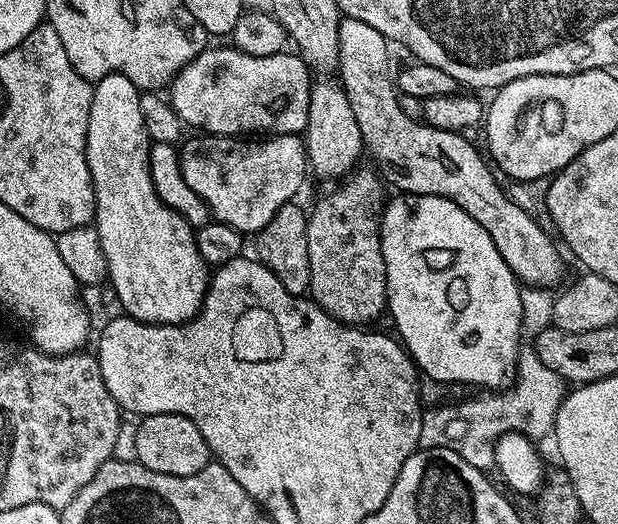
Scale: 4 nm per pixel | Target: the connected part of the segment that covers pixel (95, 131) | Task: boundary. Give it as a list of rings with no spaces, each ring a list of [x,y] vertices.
[[[113,73],[104,79],[100,79],[94,85],[92,107],[88,115],[88,139],[86,140],[86,158],[92,175],[94,198],[96,199],[92,224],[100,235],[100,247],[104,247],[108,285],[114,288],[114,293],[118,296],[119,303],[122,304],[121,312],[125,316],[134,317],[136,320],[149,325],[183,325],[185,321],[190,321],[202,310],[202,301],[206,297],[207,287],[210,286],[212,273],[206,264],[206,260],[202,258],[200,251],[196,247],[195,226],[188,224],[176,211],[172,211],[172,207],[165,205],[160,199],[160,195],[156,195],[156,191],[152,187],[152,175],[150,174],[150,146],[152,142],[148,131],[144,127],[144,115],[140,115],[141,98],[142,93],[134,86],[132,79],[128,79],[128,75]]]

